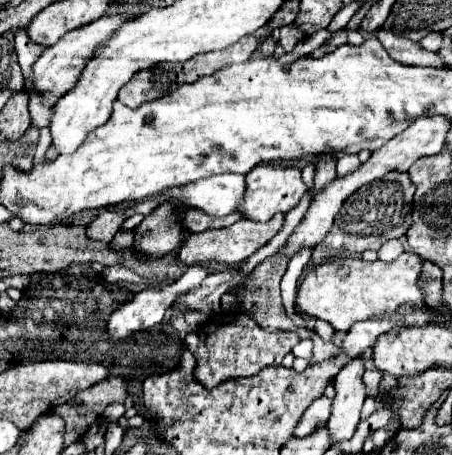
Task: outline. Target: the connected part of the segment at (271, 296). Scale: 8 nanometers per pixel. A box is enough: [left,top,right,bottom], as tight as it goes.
[239,253,307,339]

